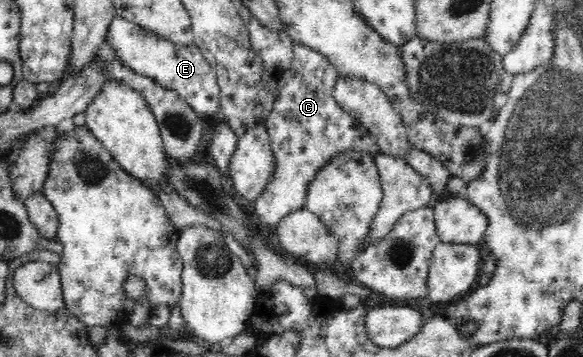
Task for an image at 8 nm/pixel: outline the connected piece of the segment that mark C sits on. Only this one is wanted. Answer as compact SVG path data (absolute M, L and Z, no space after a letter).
M294 43L290 69L277 80L273 108L265 121L273 151L270 181L251 203L252 213L267 232L291 211L304 207L307 183L327 158L348 148L363 149L373 155L378 153L371 133L338 105L333 94L338 79L338 70L328 57Z

